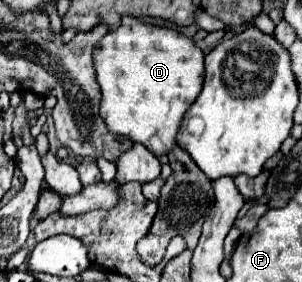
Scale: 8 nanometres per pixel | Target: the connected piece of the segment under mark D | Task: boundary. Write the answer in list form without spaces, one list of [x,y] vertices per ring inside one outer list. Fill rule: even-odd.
[[[123,17],[121,25],[103,37],[95,51],[95,71],[103,93],[101,117],[107,129],[143,143],[157,157],[167,155],[177,145],[175,135],[185,111],[201,93],[203,59],[205,53],[179,31]]]

